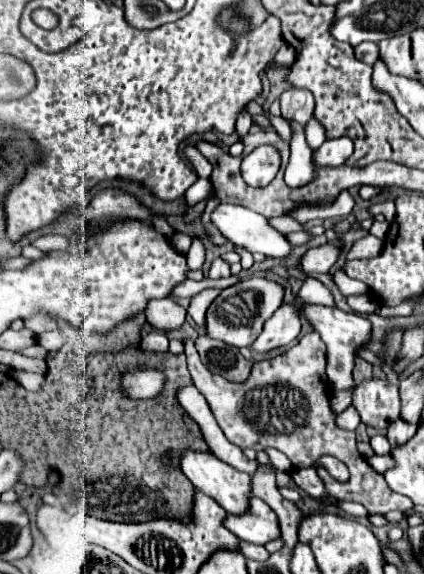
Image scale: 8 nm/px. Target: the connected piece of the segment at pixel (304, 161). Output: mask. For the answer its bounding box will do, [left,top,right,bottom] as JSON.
[284,123,316,187]

